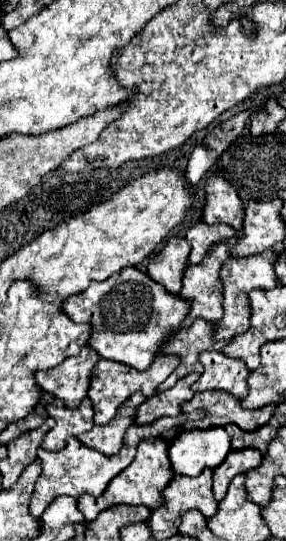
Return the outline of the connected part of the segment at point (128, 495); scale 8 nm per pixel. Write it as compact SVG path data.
M150 437L146 441L142 441L138 445L138 453L134 457L134 461L130 463L130 469L124 469L118 477L114 477L114 481L110 481L110 485L106 487L106 491L94 499L90 495L82 495L78 499L78 509L84 513L86 521L94 521L94 517L112 507L112 505L146 505L150 511L156 507L162 507L162 493L164 487L174 479L174 469L170 469L170 457L168 457L168 441L162 437Z

